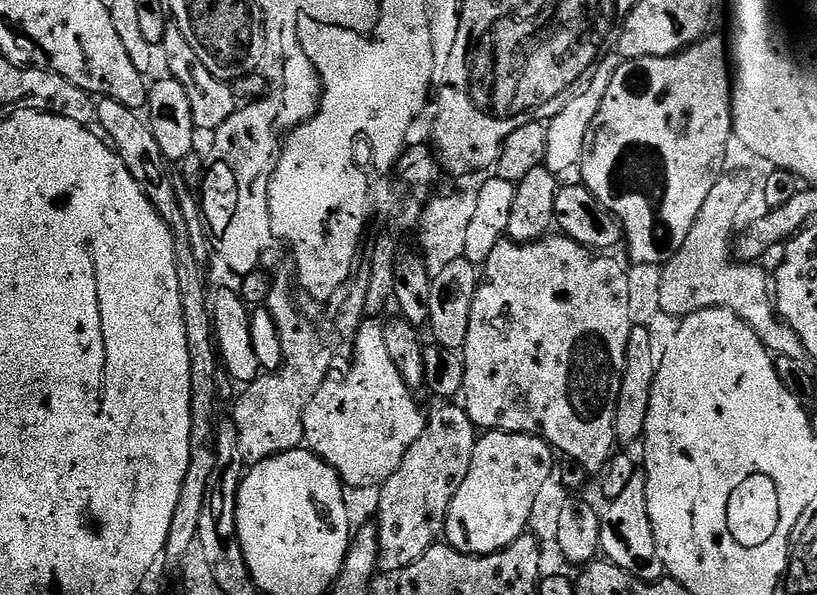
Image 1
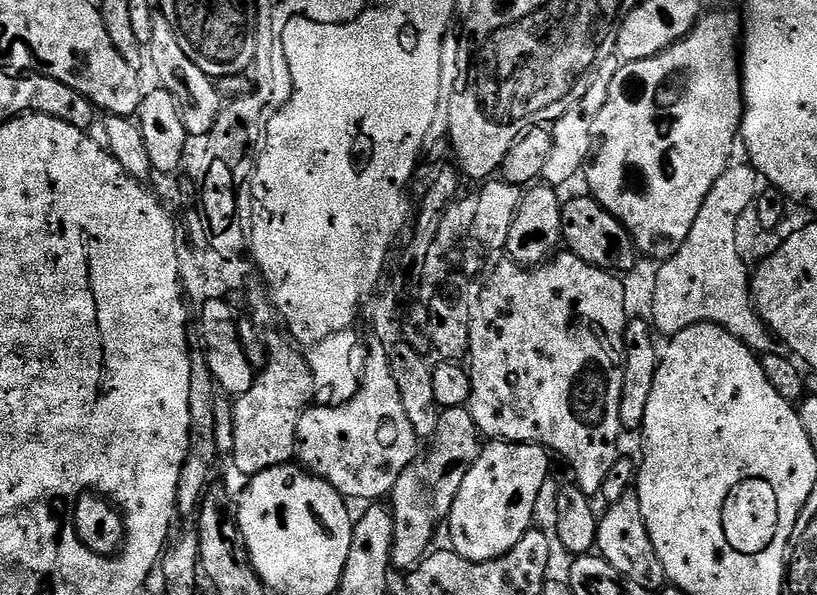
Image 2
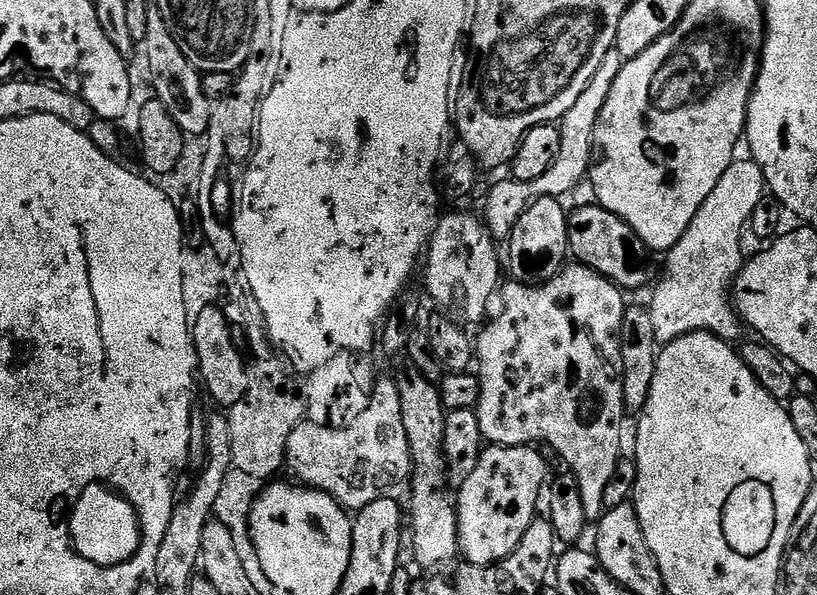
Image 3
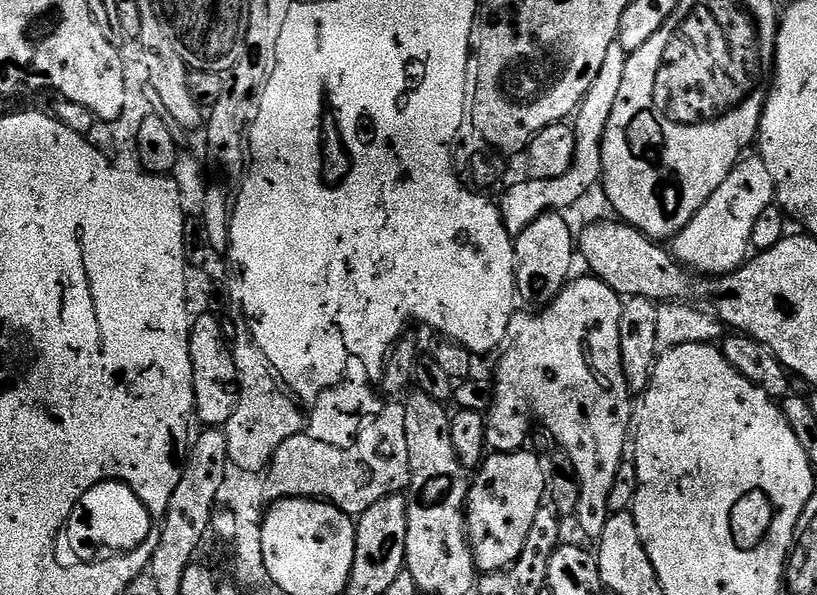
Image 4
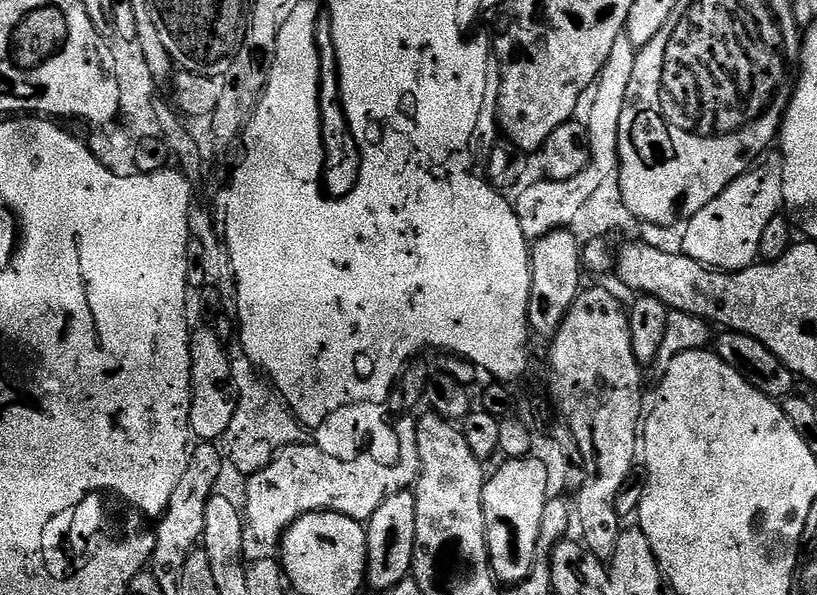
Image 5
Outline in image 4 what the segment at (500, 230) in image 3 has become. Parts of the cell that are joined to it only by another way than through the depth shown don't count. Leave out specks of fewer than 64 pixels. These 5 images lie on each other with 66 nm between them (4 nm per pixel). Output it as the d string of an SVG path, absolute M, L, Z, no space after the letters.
M619 42L610 46L606 53L606 62L602 62L602 70L598 70L598 78L590 86L578 111L574 116L576 130L576 149L570 170L562 178L544 180L525 180L505 189L501 198L500 212L504 225L515 238L527 228L534 219L548 211L562 212L580 201L596 184L601 183L604 167L602 166L602 138L606 130L606 122L610 122L610 110L614 110L614 102L618 99L618 90L622 86L622 74L626 74L626 62L629 53L625 52Z

